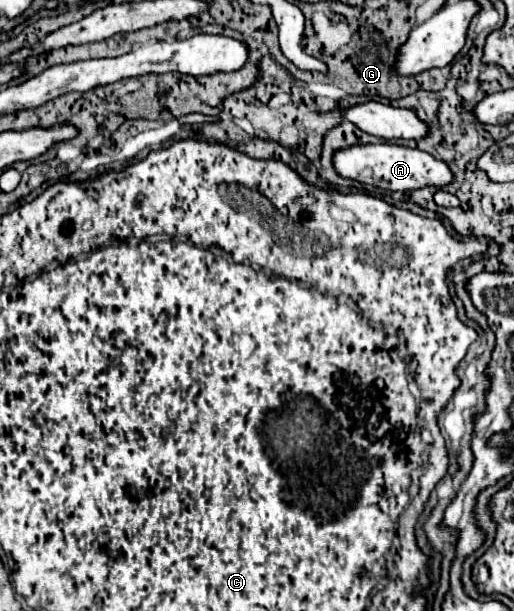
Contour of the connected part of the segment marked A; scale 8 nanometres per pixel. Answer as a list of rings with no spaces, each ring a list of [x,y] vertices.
[[[368,143],[368,145],[352,145],[344,149],[336,149],[332,161],[340,177],[368,183],[384,191],[412,191],[426,185],[442,187],[452,181],[452,173],[444,161],[438,161],[420,149],[410,149],[392,143],[378,143],[378,145]]]

